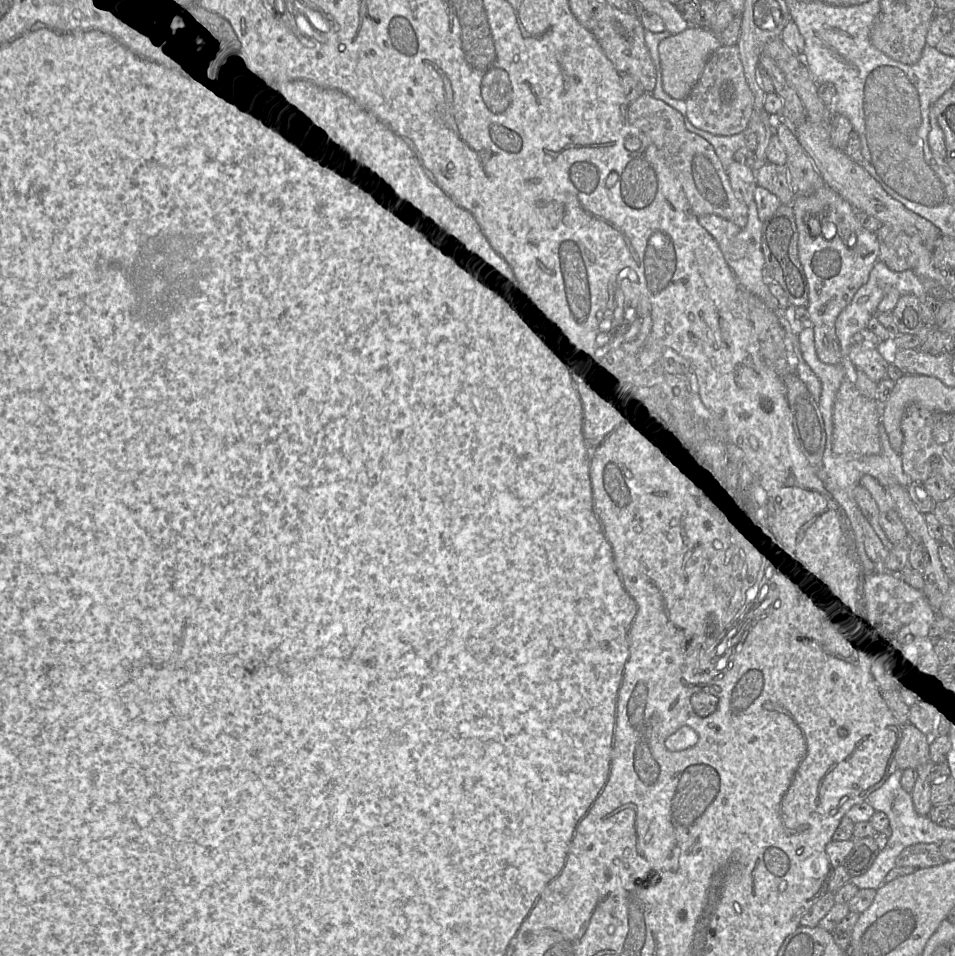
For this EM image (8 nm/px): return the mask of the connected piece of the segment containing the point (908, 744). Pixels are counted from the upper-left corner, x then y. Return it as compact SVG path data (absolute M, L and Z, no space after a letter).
M913 724L903 725L901 740L894 756L897 768L915 770L928 763L929 744L930 736L922 733Z

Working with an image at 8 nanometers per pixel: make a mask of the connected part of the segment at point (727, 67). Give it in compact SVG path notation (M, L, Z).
M737 45L721 46L709 57L685 102L686 117L698 129L714 135L731 136L748 127L754 111L754 97L745 78Z

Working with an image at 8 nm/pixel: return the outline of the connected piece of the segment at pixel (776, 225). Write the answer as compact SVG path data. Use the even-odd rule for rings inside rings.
M782 204L767 220L761 230L761 248L764 255L764 282L777 282L784 290L787 300L794 307L807 307L808 282L798 256L798 231L791 205Z

